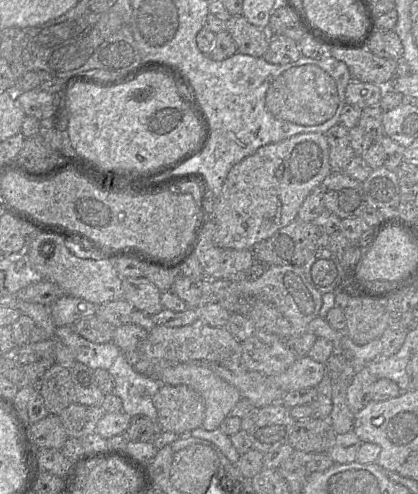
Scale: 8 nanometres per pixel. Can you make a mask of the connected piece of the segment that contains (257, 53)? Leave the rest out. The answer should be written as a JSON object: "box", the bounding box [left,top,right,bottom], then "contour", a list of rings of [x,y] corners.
{"box":[225,16,269,57],"contour":[[[231,16],[225,22],[225,30],[229,32],[237,45],[237,51],[254,57],[263,57],[269,46],[269,33],[262,30],[242,16]]]}

